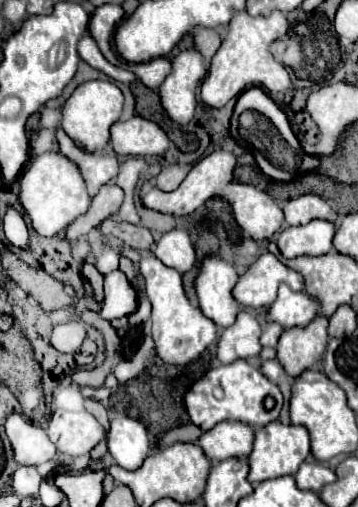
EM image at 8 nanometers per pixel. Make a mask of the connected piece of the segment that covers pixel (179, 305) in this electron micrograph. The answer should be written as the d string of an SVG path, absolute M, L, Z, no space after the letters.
M144 255L140 261L140 275L146 285L146 295L152 303L152 337L156 343L156 353L164 363L190 363L192 359L200 357L216 339L218 327L214 321L202 315L200 307L194 307L182 285L182 275L172 267L166 267L158 257Z

